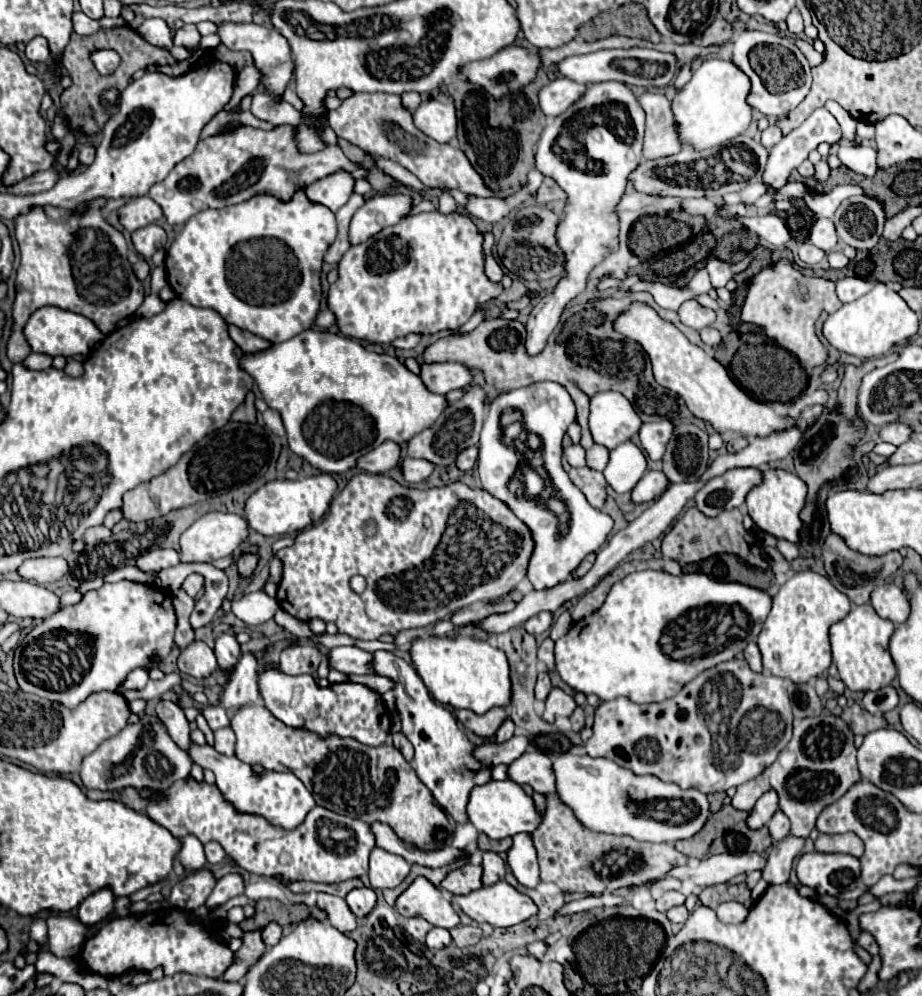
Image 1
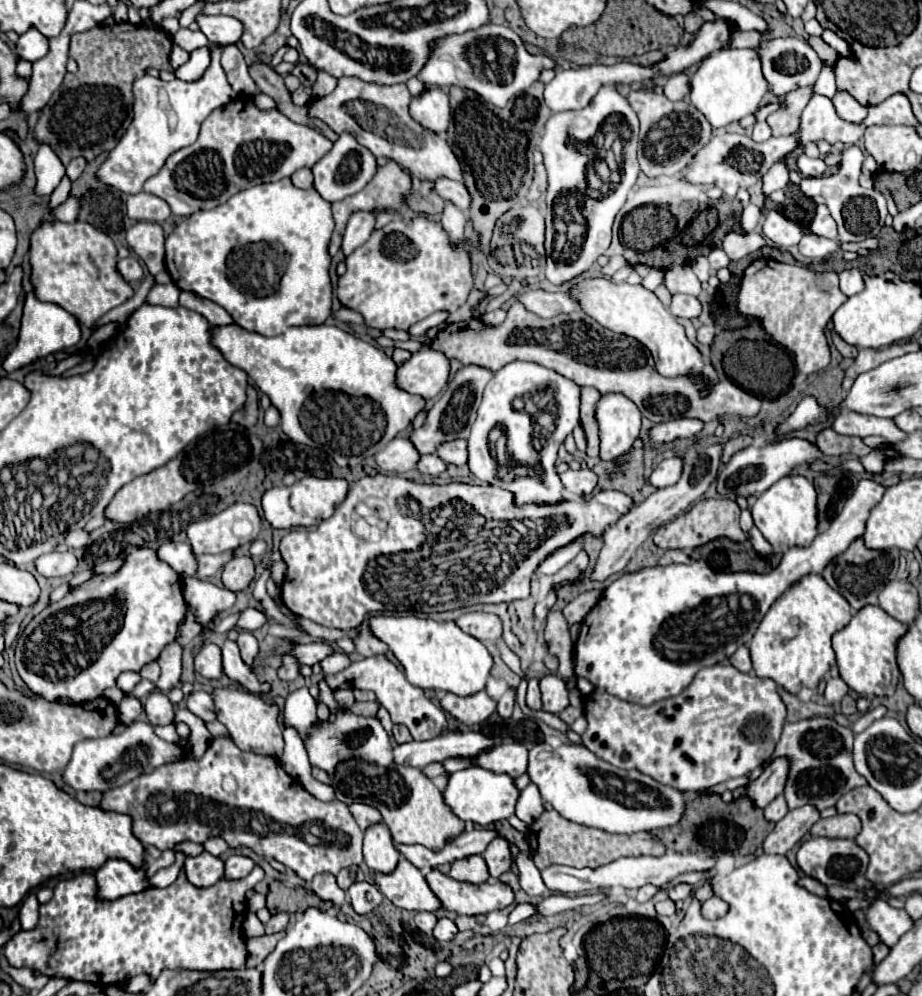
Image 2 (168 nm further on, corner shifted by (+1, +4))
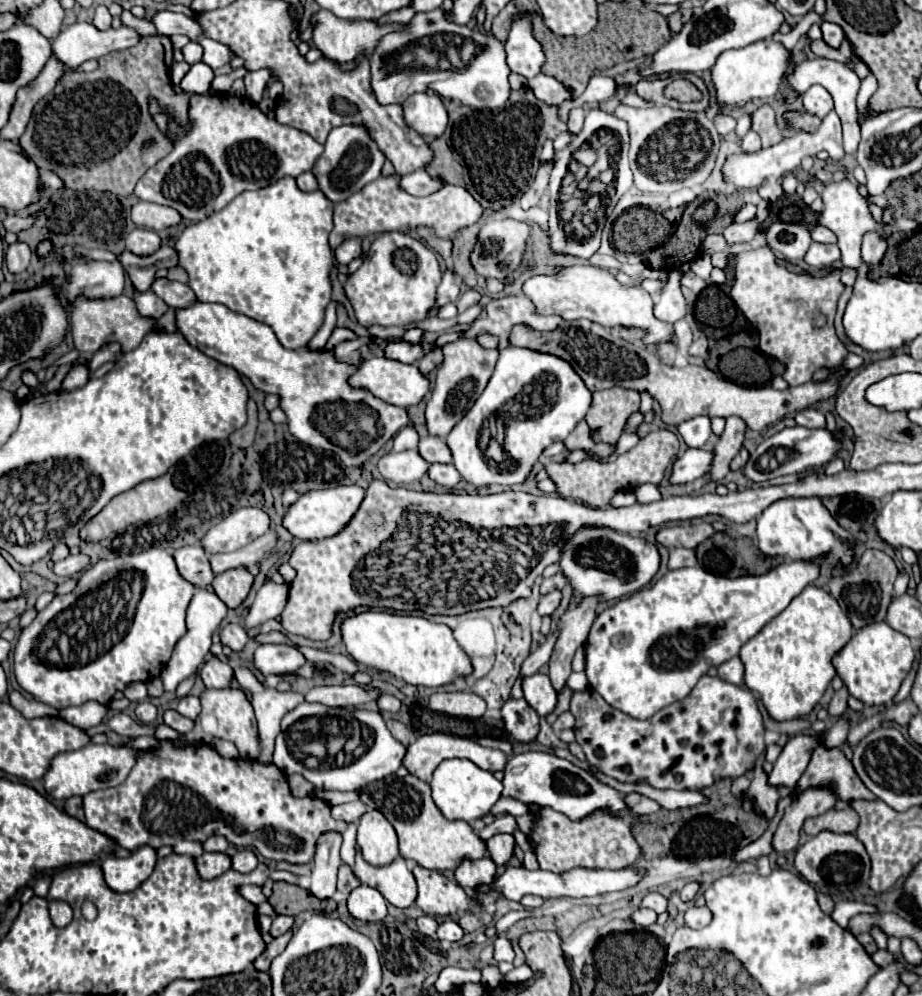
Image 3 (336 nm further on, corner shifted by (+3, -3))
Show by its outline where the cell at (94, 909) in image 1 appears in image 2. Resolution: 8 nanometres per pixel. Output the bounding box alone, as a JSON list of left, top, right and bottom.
[95,859,149,899]

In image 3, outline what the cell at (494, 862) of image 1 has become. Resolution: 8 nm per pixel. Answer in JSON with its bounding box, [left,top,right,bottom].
[487,834,515,868]

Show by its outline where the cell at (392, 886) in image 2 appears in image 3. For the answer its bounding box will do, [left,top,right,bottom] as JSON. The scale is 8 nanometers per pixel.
[353,852,417,908]

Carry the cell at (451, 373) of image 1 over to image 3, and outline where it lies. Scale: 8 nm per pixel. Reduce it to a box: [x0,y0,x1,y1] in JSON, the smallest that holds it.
[349,356,429,406]

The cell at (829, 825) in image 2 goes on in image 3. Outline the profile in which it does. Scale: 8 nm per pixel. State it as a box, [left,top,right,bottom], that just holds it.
[803,808,859,836]

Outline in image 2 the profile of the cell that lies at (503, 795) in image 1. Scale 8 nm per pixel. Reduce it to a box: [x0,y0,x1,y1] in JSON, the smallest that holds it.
[443,767,519,825]

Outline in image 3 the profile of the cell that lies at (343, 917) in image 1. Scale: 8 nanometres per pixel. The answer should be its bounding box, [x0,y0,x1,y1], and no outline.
[311,832,341,900]

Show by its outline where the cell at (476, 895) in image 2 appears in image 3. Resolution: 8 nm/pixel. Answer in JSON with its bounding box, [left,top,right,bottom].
[413,866,481,916]

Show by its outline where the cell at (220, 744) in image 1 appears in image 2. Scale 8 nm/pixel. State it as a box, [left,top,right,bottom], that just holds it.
[99,737,363,881]

